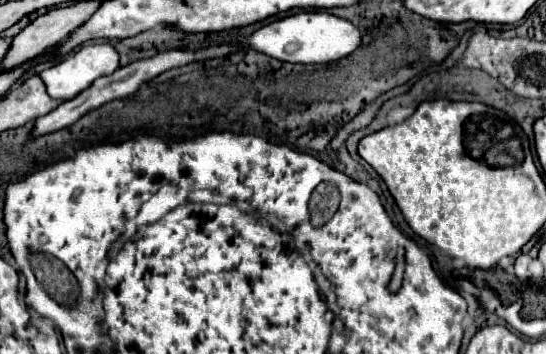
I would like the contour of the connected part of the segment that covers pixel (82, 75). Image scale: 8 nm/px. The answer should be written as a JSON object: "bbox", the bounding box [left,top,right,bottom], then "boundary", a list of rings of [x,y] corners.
{"bbox":[41,44,119,100],"boundary":[[[89,44],[79,48],[75,54],[69,54],[67,58],[59,60],[55,66],[41,72],[41,78],[47,86],[47,92],[51,98],[71,100],[85,88],[89,88],[97,78],[107,76],[119,68],[119,52],[111,44]]]}

